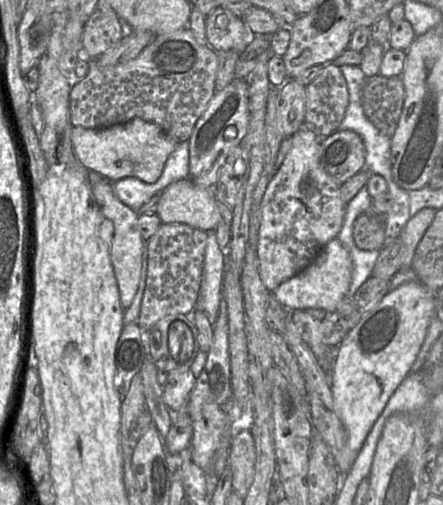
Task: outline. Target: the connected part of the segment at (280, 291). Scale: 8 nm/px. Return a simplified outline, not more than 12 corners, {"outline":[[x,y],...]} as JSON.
{"outline":[[338,238],[273,295],[288,310],[333,313],[353,262]]}

